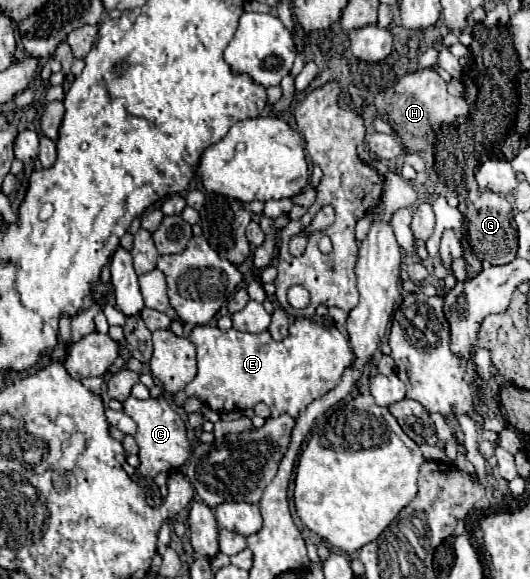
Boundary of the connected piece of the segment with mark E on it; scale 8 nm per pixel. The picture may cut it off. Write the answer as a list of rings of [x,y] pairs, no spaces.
[[[298,318],[290,326],[290,334],[282,342],[272,340],[268,332],[250,334],[250,332],[240,332],[236,328],[222,332],[216,326],[196,326],[188,338],[196,346],[198,372],[180,392],[172,396],[172,402],[176,406],[184,406],[188,398],[200,398],[214,412],[248,410],[248,408],[254,408],[258,402],[264,402],[272,410],[272,416],[286,412],[292,418],[298,418],[300,412],[304,412],[312,400],[322,398],[328,390],[332,390],[340,382],[344,370],[354,360],[348,338],[342,332],[338,332],[334,326],[326,328],[324,324],[312,318]]]

